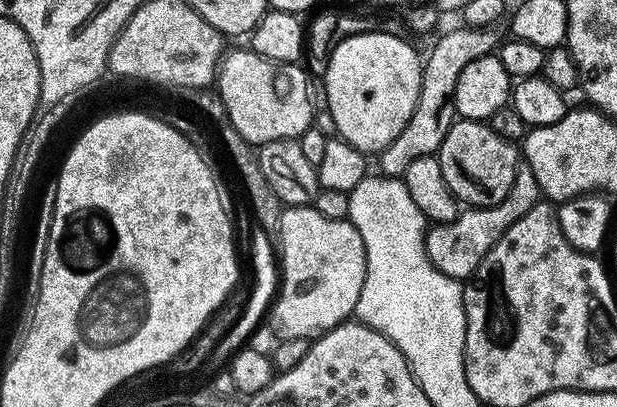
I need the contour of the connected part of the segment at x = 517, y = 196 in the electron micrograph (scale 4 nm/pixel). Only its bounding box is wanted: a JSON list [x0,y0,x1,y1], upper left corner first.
[425,166,541,281]

